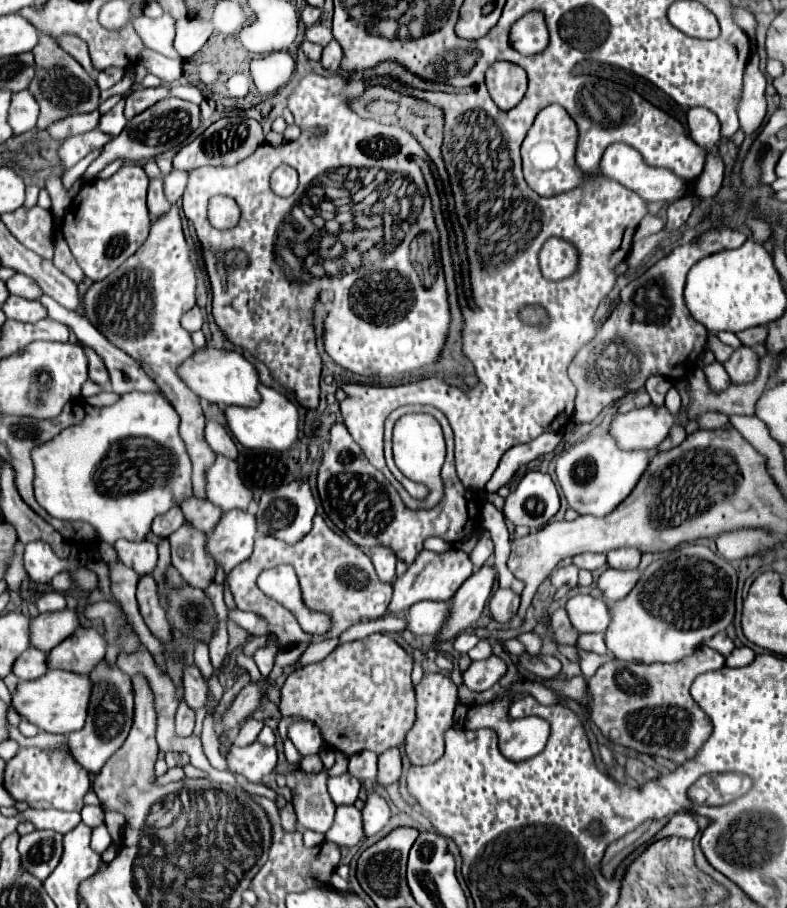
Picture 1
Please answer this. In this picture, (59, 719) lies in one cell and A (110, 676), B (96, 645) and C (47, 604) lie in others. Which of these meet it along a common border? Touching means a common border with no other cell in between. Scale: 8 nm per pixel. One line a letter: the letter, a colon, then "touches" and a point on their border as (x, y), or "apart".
A: touches (87, 706)
B: touches (68, 671)
C: apart

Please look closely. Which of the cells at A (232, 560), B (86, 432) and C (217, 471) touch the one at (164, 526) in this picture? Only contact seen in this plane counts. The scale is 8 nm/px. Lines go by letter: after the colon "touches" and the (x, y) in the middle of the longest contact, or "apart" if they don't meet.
A: apart
B: touches (161, 514)
C: apart

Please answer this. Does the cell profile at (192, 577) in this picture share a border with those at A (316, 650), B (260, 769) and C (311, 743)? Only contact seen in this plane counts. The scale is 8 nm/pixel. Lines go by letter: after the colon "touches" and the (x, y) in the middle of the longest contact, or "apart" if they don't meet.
A: apart
B: apart
C: apart

